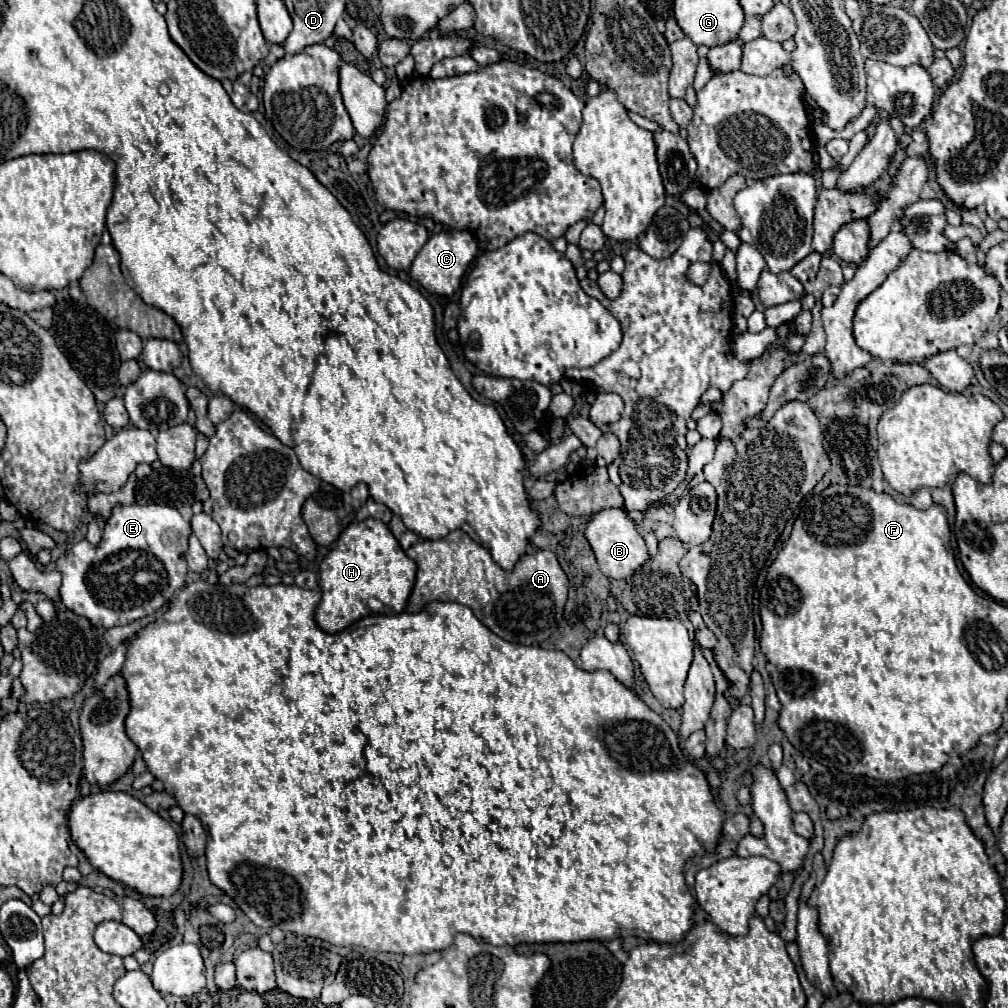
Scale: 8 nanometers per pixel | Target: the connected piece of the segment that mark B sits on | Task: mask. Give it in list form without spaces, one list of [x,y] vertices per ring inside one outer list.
[[[603,509],[599,513],[595,513],[587,527],[585,527],[585,537],[597,557],[599,569],[603,571],[603,575],[607,575],[609,579],[625,579],[631,577],[635,573],[635,569],[639,565],[643,565],[647,561],[647,547],[643,537],[637,533],[637,527],[633,523],[633,519],[627,515],[625,509]]]

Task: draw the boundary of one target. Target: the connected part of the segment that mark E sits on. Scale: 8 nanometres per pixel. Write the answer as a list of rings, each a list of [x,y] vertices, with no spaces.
[[[117,503],[97,545],[83,539],[55,561],[55,569],[63,575],[63,605],[105,629],[159,611],[185,583],[187,563],[183,553],[189,533],[191,525],[173,507]]]

